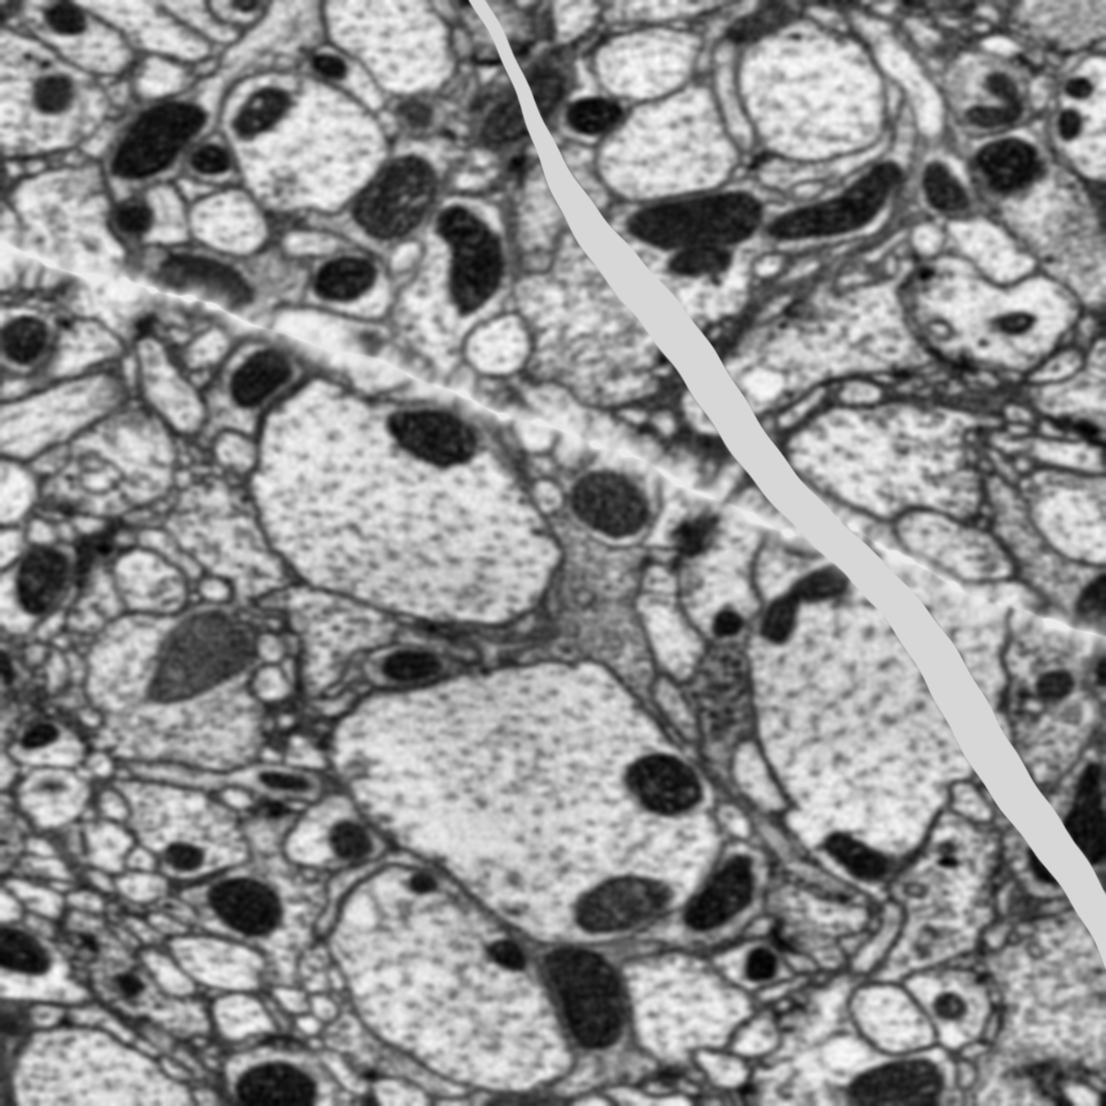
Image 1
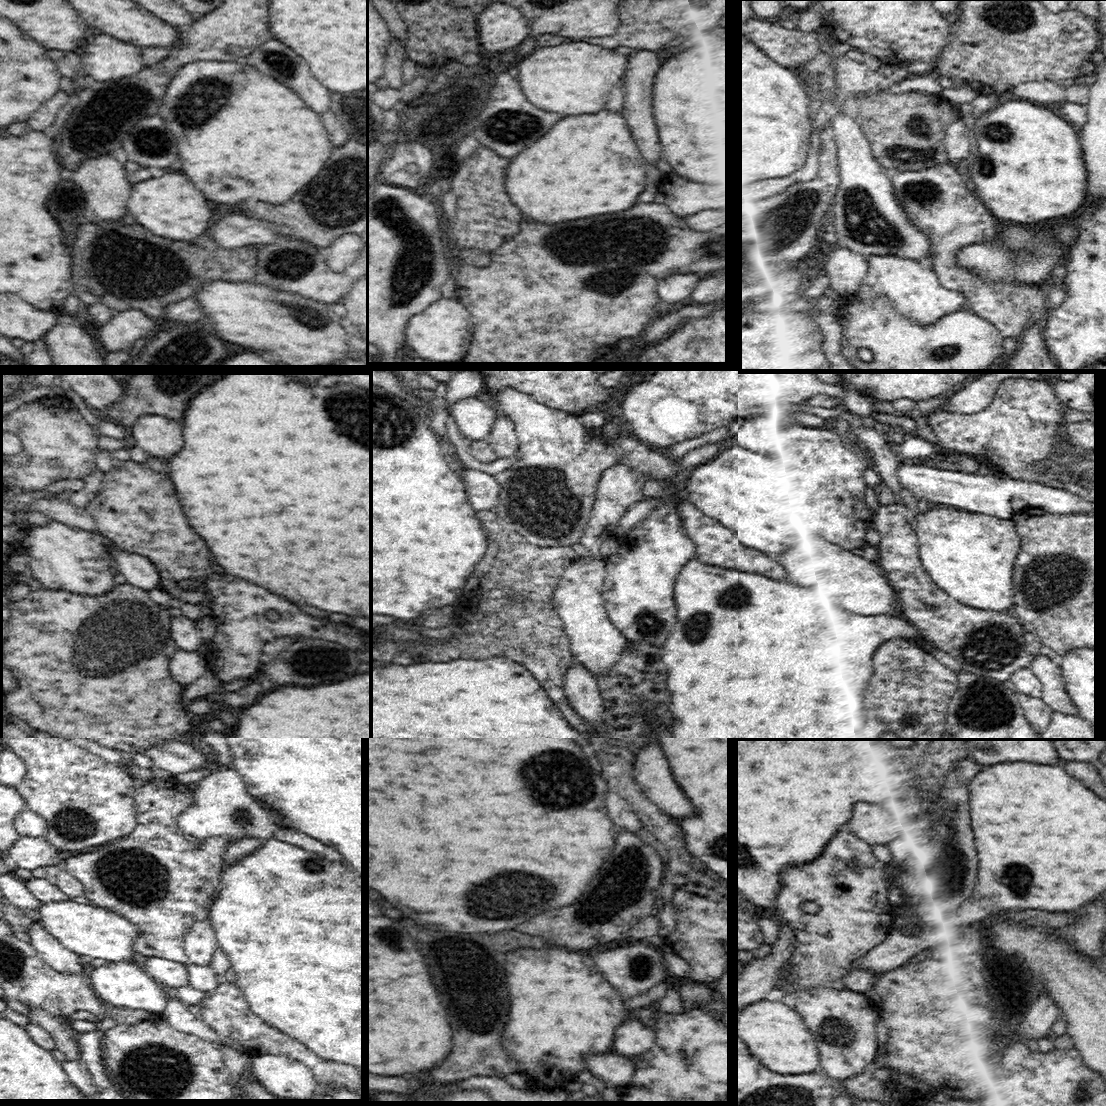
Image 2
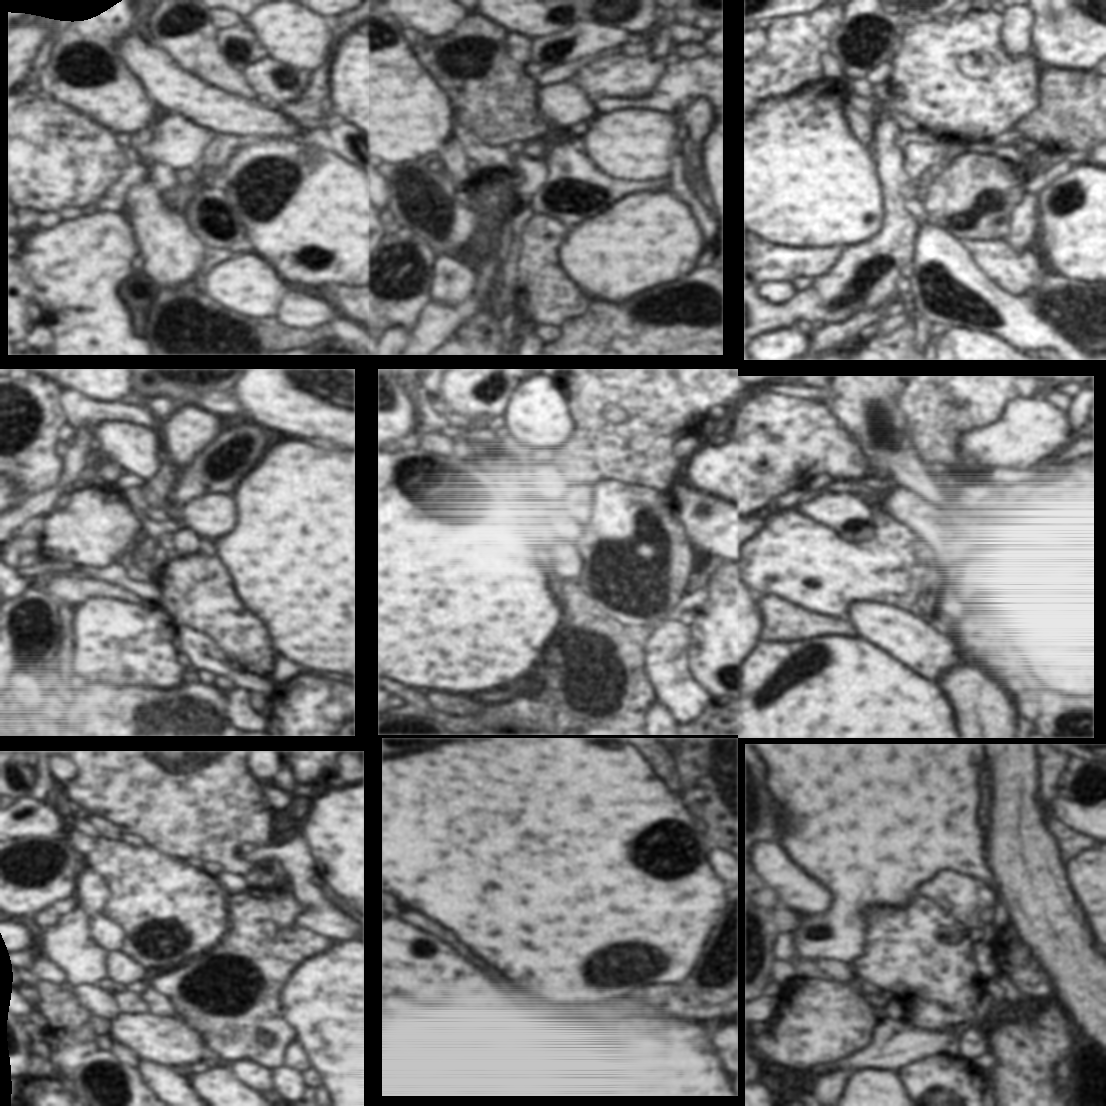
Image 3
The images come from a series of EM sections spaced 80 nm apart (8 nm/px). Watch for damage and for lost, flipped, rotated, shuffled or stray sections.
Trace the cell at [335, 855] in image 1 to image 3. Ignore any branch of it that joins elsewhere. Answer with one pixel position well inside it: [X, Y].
[296, 858]

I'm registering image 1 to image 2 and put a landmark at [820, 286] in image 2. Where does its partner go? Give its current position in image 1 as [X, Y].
[901, 259]

